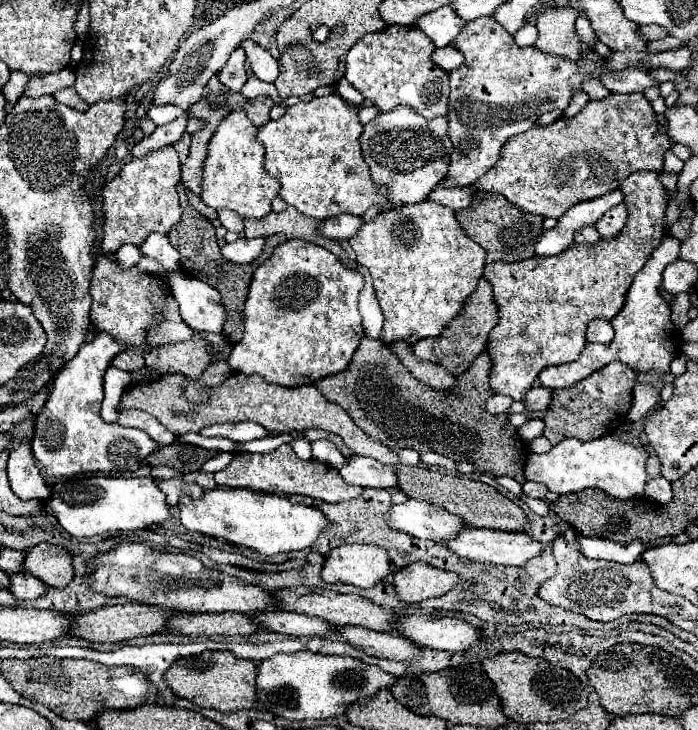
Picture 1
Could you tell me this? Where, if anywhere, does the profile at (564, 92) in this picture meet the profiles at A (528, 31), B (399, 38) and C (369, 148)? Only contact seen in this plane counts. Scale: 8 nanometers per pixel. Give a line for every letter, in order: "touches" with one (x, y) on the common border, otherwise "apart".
A: touches (519, 45)
B: touches (448, 94)
C: touches (450, 152)

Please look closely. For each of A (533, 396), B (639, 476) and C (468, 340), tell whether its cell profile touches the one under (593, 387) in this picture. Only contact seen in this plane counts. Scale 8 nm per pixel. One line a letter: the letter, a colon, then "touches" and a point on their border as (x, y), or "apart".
A: touches (550, 402)
B: touches (583, 440)
C: apart

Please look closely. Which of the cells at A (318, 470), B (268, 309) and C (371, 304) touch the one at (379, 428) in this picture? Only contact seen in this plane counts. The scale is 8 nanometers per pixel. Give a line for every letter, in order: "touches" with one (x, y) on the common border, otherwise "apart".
A: apart
B: touches (345, 367)
C: touches (371, 337)

